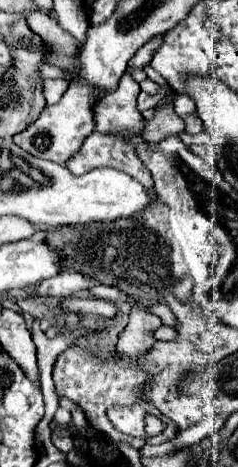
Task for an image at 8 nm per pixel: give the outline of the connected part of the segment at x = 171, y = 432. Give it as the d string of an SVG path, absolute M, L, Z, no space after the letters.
M161 417L161 419L163 419L163 423L165 423L167 427L165 427L163 435L159 435L157 439L147 441L149 445L159 445L159 443L165 443L165 441L173 441L173 439L179 435L179 427L175 427L175 423L173 423L173 421L169 421L167 417Z

